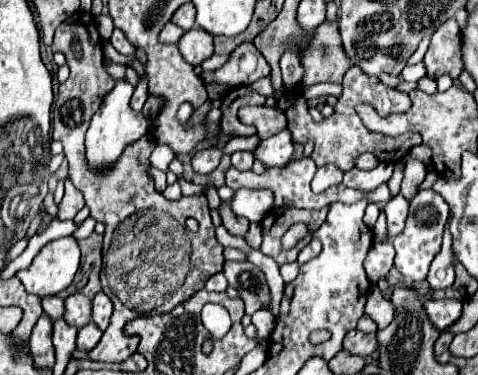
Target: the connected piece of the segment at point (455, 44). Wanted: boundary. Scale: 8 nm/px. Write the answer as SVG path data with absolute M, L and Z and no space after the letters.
M449 19L437 27L423 61L431 79L437 79L441 75L457 79L461 75L461 29L455 19Z

